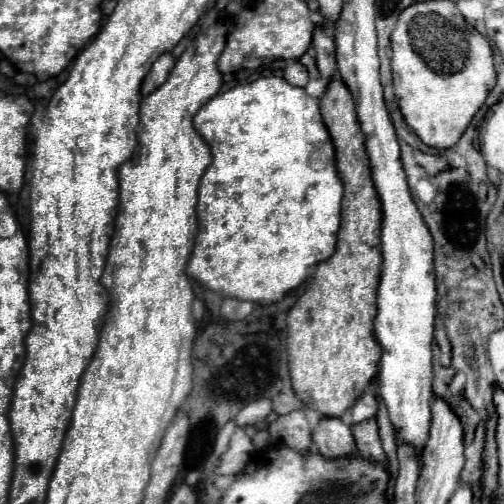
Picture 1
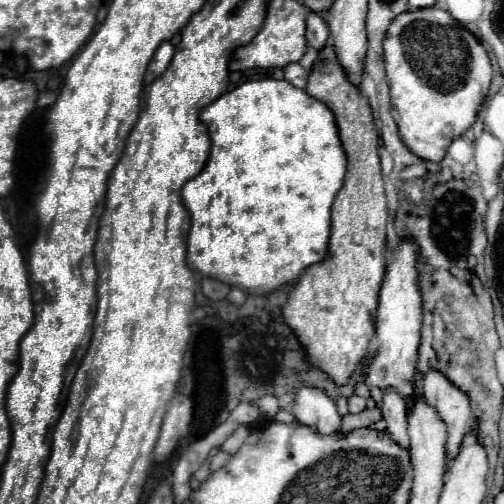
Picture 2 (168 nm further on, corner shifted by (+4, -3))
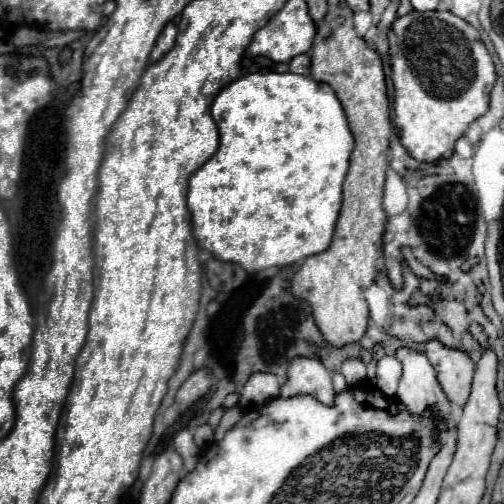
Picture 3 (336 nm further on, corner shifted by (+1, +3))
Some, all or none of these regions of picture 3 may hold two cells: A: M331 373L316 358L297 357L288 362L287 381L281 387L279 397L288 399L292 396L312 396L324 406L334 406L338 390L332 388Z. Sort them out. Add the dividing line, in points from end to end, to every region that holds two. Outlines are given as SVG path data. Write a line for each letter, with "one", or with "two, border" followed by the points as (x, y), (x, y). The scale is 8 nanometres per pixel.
A: one

